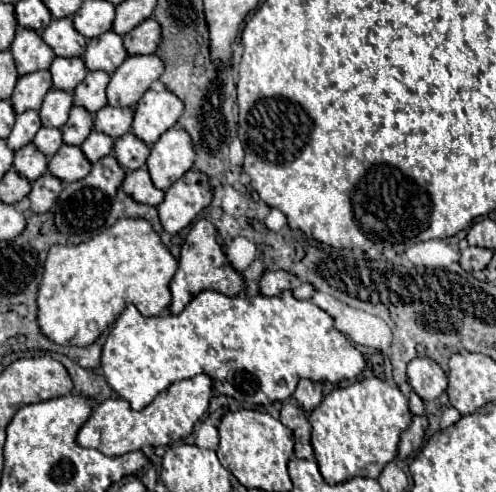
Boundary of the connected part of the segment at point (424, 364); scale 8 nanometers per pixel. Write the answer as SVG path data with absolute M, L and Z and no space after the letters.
M414 358L408 364L408 384L416 390L422 400L438 398L446 386L446 372L432 358Z

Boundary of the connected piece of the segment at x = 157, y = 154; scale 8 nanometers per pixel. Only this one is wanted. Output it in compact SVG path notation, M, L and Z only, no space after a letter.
M174 126L166 130L160 136L160 140L152 146L146 164L154 186L166 190L178 178L182 178L186 170L192 168L194 160L196 160L196 150L190 134L184 128Z

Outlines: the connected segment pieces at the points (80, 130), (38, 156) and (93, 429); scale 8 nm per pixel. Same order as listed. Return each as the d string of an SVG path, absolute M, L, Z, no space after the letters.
M72 106L68 122L62 126L64 142L80 146L94 128L94 114L82 106Z
M32 142L14 152L14 168L30 182L48 170L48 156L44 156Z
M206 374L180 380L170 384L160 392L152 404L136 412L122 398L110 398L94 408L94 414L78 432L78 444L84 448L96 448L106 456L122 456L144 446L170 446L188 434L192 434L194 424L206 414L212 398L212 378Z

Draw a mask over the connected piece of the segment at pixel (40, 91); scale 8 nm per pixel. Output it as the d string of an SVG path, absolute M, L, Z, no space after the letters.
M38 70L20 76L12 94L12 106L16 114L22 114L26 110L40 110L42 100L50 88L52 88L50 70Z

